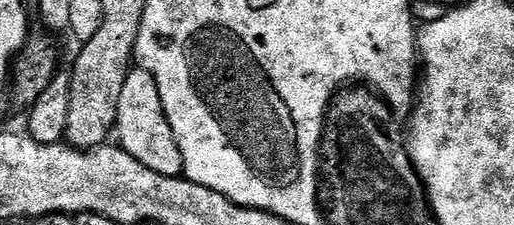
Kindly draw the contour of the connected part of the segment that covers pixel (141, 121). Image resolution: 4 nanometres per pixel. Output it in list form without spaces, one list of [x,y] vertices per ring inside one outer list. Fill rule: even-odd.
[[[139,68],[129,69],[126,84],[122,84],[122,96],[118,99],[118,116],[114,127],[115,137],[120,149],[125,150],[138,164],[146,164],[150,172],[158,172],[158,176],[179,178],[183,175],[182,152],[178,148],[178,140],[170,128],[170,120],[166,120],[166,112],[162,108],[162,96],[158,96],[158,84],[154,84],[154,76]]]

